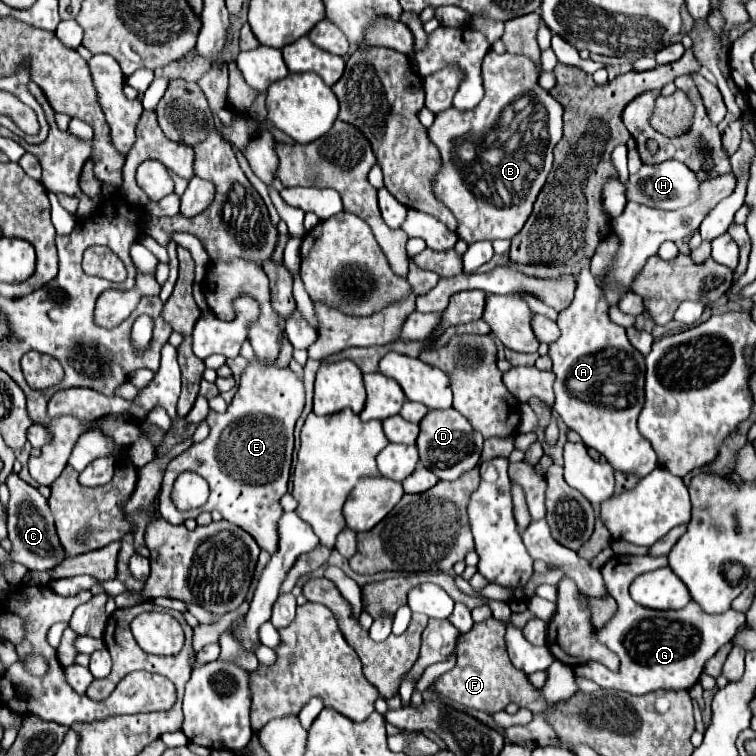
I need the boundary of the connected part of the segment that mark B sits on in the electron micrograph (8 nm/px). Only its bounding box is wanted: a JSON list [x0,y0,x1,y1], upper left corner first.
[427,50,563,244]

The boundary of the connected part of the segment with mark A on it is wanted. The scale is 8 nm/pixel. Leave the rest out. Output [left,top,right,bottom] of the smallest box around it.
[549,264,657,478]

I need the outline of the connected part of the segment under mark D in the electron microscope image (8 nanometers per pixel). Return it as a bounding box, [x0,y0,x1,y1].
[417,408,483,480]

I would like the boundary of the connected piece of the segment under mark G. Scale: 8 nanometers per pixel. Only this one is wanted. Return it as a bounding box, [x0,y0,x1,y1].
[575,556,745,694]

